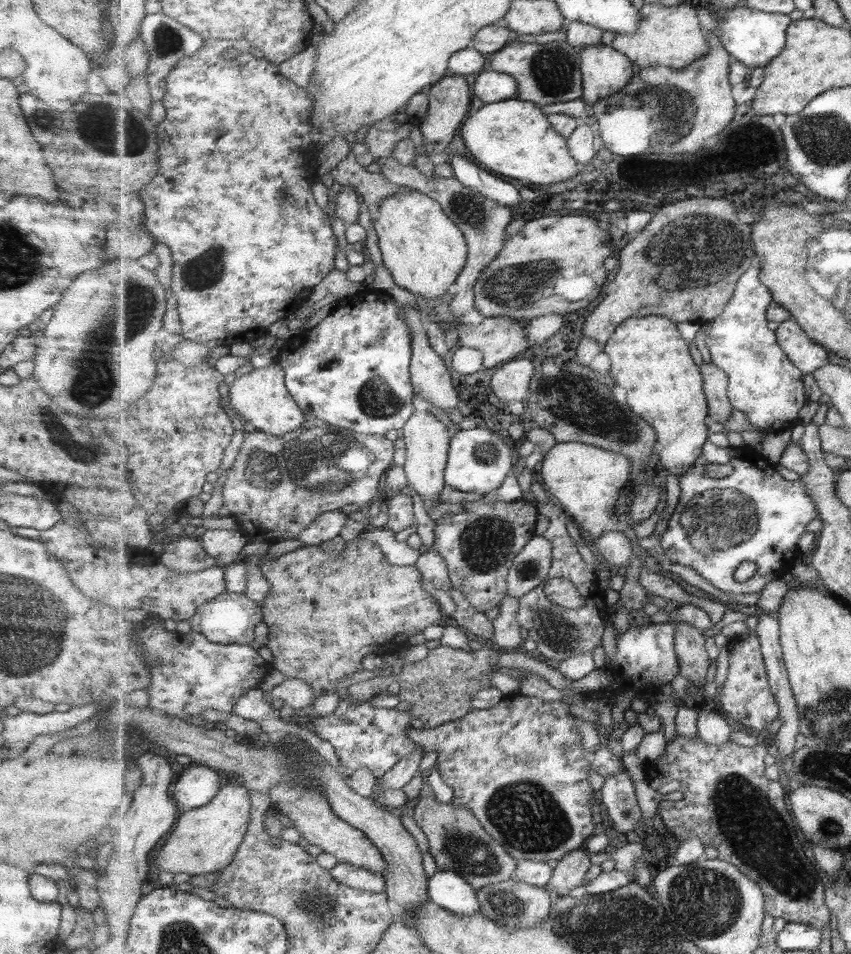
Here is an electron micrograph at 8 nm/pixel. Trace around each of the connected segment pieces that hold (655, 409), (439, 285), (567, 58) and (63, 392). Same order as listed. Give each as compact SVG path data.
M633 317L621 323L613 332L611 340L602 348L610 358L609 376L615 384L621 384L629 392L629 406L653 426L657 434L657 458L664 472L681 478L689 473L703 457L704 446L710 442L708 397L704 392L704 375L693 358L687 340L677 330L677 323L669 317Z
M415 189L400 190L398 194L385 198L379 205L379 212L374 215L374 228L379 236L384 256L385 266L391 271L396 283L411 292L416 292L421 298L437 298L446 292L454 291L459 272L463 271L468 263L468 241L464 232L449 218L444 206L424 193Z
M567 39L546 44L512 40L503 50L489 57L488 68L513 76L520 85L518 98L543 107L582 98L581 62L580 50L569 44Z
M113 259L105 262L99 268L82 272L77 278L71 281L71 286L67 286L67 290L61 294L61 300L53 305L51 320L45 323L45 326L41 326L40 340L35 344L33 371L30 376L33 376L33 380L35 380L38 388L45 395L48 395L48 398L51 398L51 403L55 402L55 405L59 406L63 412L73 412L77 418L83 418L87 422L91 422L91 420L103 420L103 418L111 416L111 412L117 412L117 410L125 412L137 400L144 398L149 393L153 384L155 384L155 378L159 374L159 371L157 371L159 356L155 356L155 350L158 350L157 334L159 334L159 330L163 330L163 318L166 315L167 288L161 286L161 282L157 280L155 272L147 270L143 261L138 259Z

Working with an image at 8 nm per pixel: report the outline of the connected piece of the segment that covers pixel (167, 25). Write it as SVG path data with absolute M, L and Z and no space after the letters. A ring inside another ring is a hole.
M165 12L148 14L142 22L140 28L141 38L147 44L150 55L151 66L148 68L147 80L149 80L150 90L154 100L163 101L167 94L168 76L177 64L183 62L188 57L197 55L201 48L204 48L205 38L201 33L195 32L193 28L187 28L185 24L173 16L167 16Z

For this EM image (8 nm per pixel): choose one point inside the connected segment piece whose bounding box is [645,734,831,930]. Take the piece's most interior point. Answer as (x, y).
(728, 801)

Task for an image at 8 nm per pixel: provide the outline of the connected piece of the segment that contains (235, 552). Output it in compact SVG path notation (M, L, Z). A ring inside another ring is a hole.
M206 530L199 536L205 551L217 559L219 566L235 563L251 540L240 530Z

